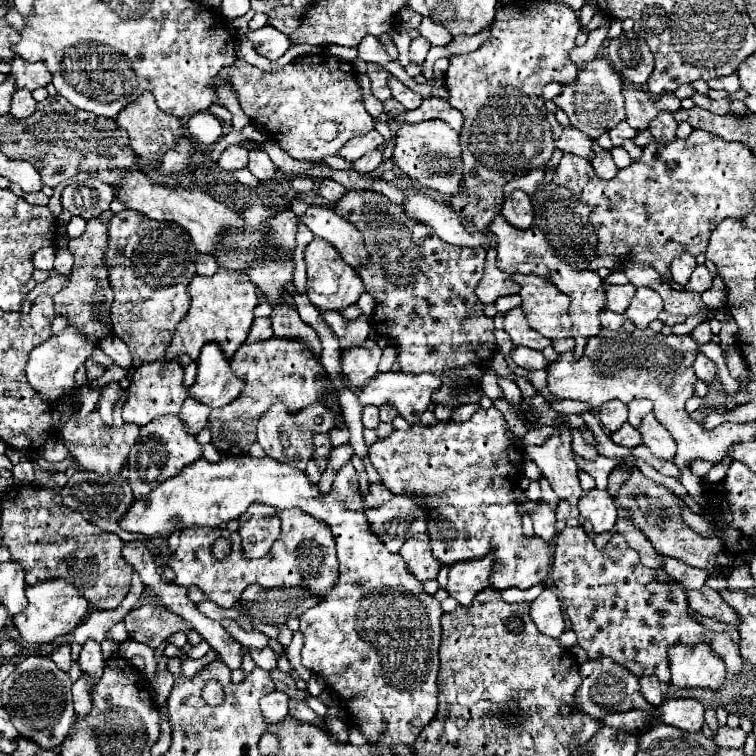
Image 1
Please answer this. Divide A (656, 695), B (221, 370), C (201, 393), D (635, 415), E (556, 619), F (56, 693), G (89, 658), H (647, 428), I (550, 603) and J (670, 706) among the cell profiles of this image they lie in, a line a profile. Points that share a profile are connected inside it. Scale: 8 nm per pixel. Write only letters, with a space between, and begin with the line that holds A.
A
B C
D
E I
F
G
H
J

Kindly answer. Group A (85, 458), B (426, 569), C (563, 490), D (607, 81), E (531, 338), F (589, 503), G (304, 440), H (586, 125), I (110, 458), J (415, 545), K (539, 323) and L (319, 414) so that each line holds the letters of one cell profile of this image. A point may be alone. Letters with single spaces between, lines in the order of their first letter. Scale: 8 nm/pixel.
A I
B J
C
D H
E
F
G L
K

